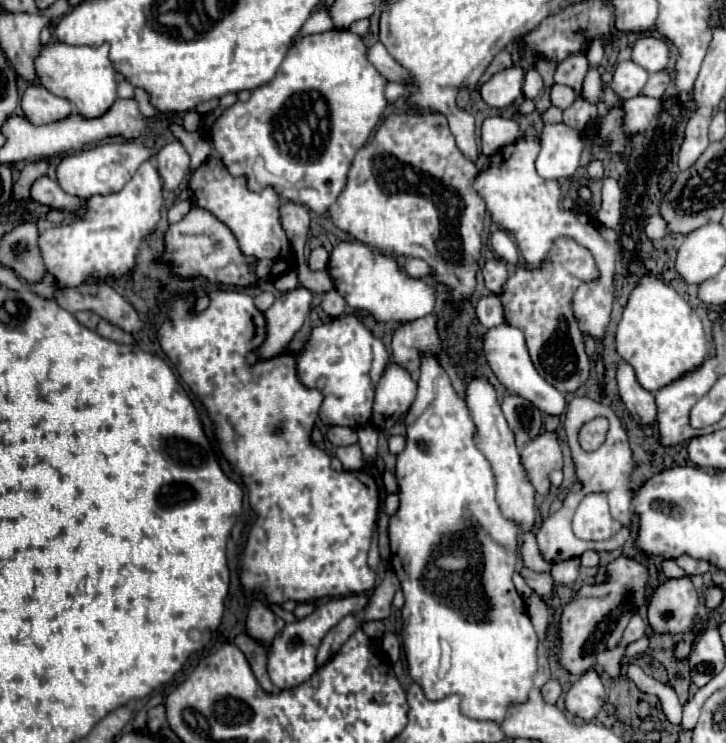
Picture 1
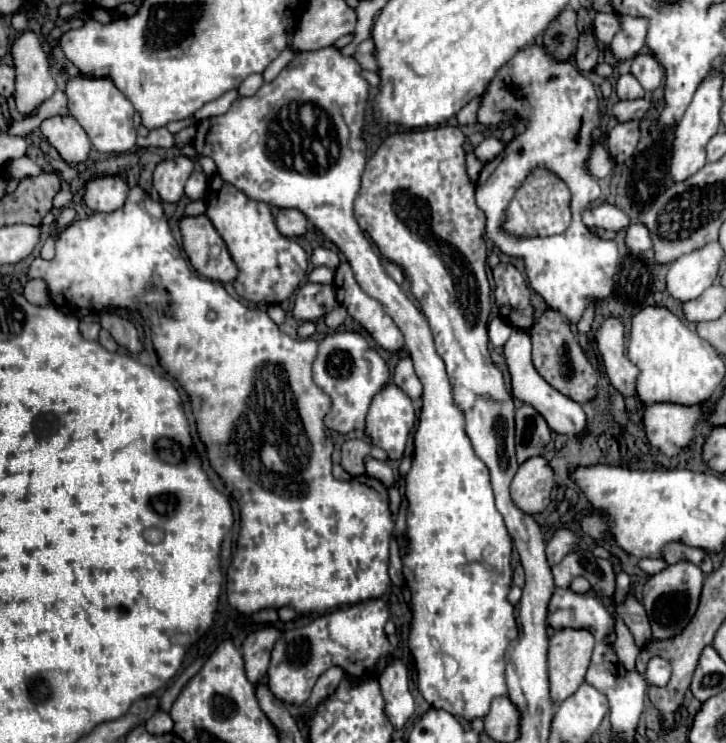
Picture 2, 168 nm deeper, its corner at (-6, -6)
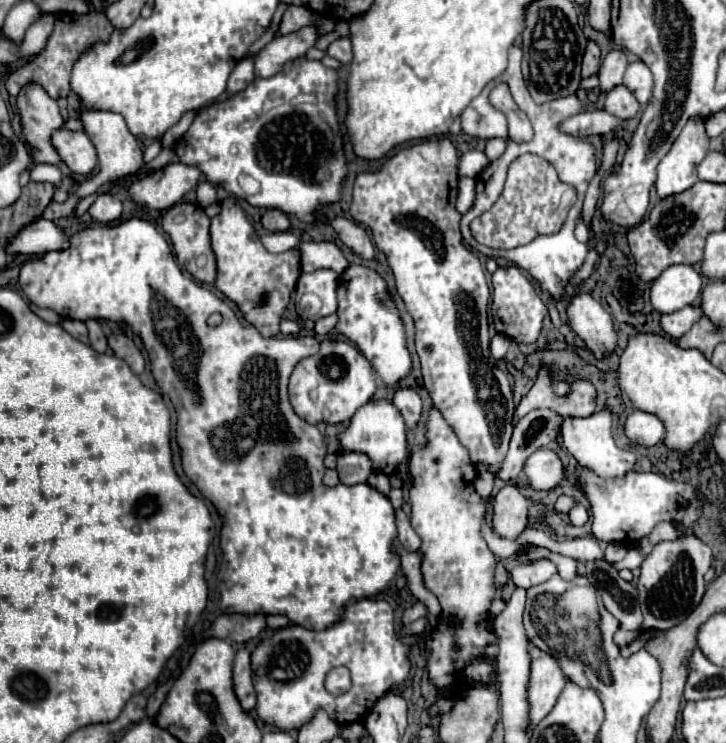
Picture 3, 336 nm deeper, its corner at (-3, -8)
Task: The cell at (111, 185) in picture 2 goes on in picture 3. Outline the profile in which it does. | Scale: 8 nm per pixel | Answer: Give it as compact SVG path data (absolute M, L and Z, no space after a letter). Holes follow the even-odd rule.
M98 195L98 199L92 203L88 213L98 223L112 223L112 221L120 219L120 215L122 215L122 203L114 195Z

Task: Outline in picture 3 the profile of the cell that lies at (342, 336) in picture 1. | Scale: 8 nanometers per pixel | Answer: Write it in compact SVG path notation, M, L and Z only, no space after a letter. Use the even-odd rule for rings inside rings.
M330 339L322 341L320 351L308 359L302 359L290 377L290 403L296 411L296 415L300 415L304 421L308 421L312 425L316 425L320 421L342 423L342 421L352 419L356 409L372 399L374 391L376 391L376 377L374 377L372 365L368 363L368 359L364 359L364 355L354 345L350 345L346 341L330 341Z

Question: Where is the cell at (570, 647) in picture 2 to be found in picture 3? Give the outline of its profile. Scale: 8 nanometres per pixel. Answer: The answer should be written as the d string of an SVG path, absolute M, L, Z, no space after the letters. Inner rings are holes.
M528 647L528 653L530 653L528 705L530 705L530 727L534 727L556 705L556 699L566 685L566 677L560 671L558 663L538 647Z

